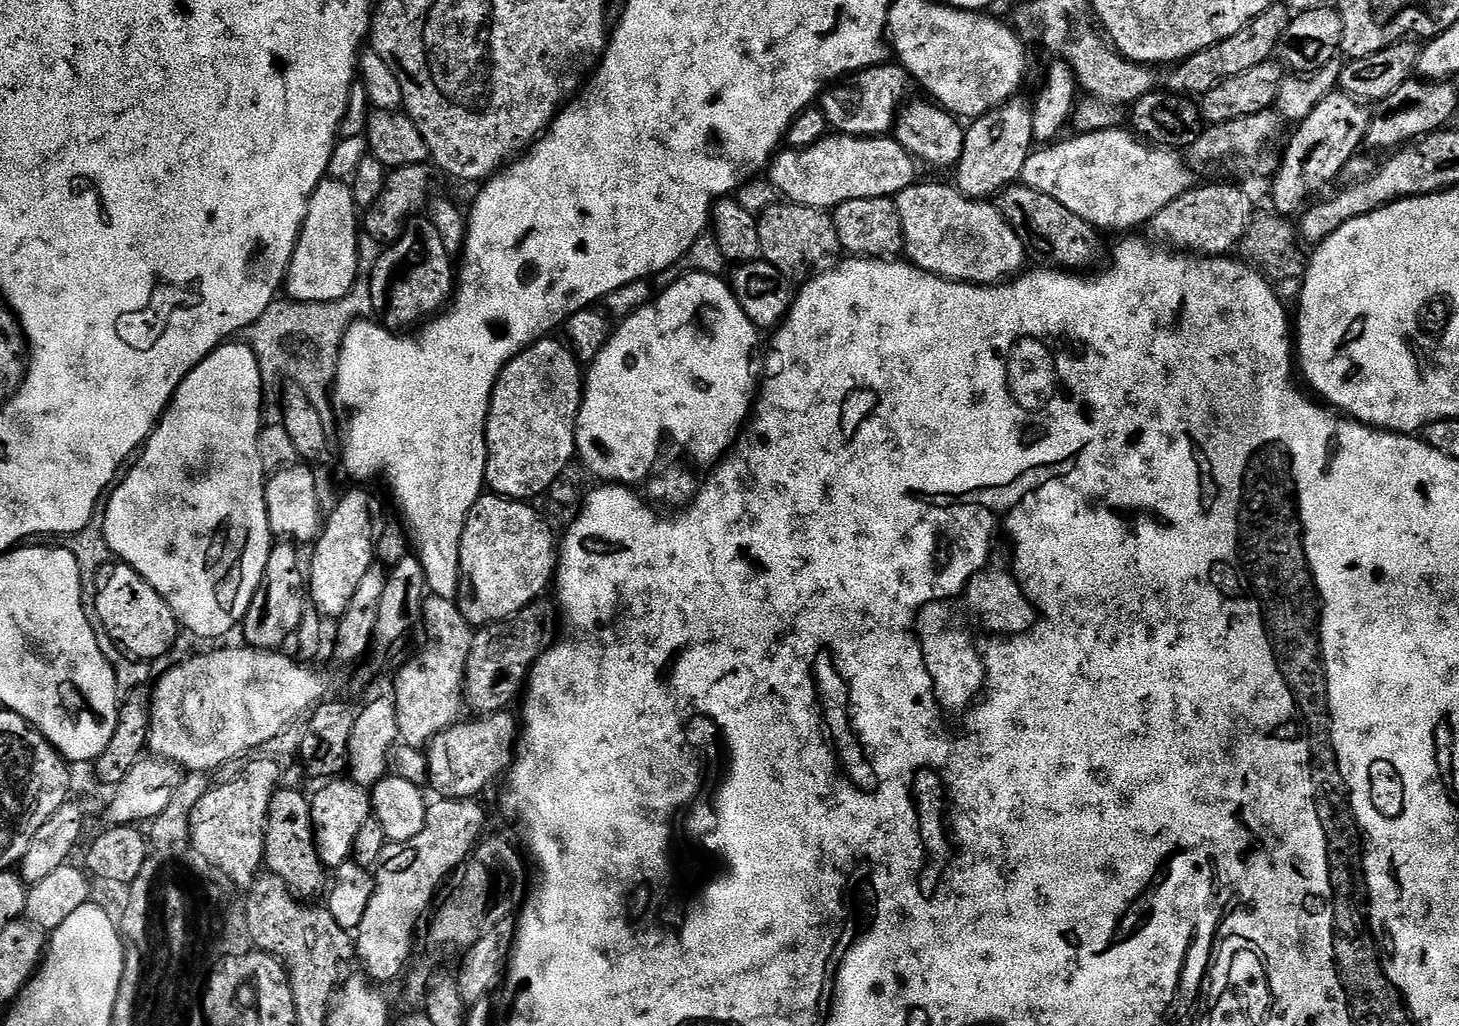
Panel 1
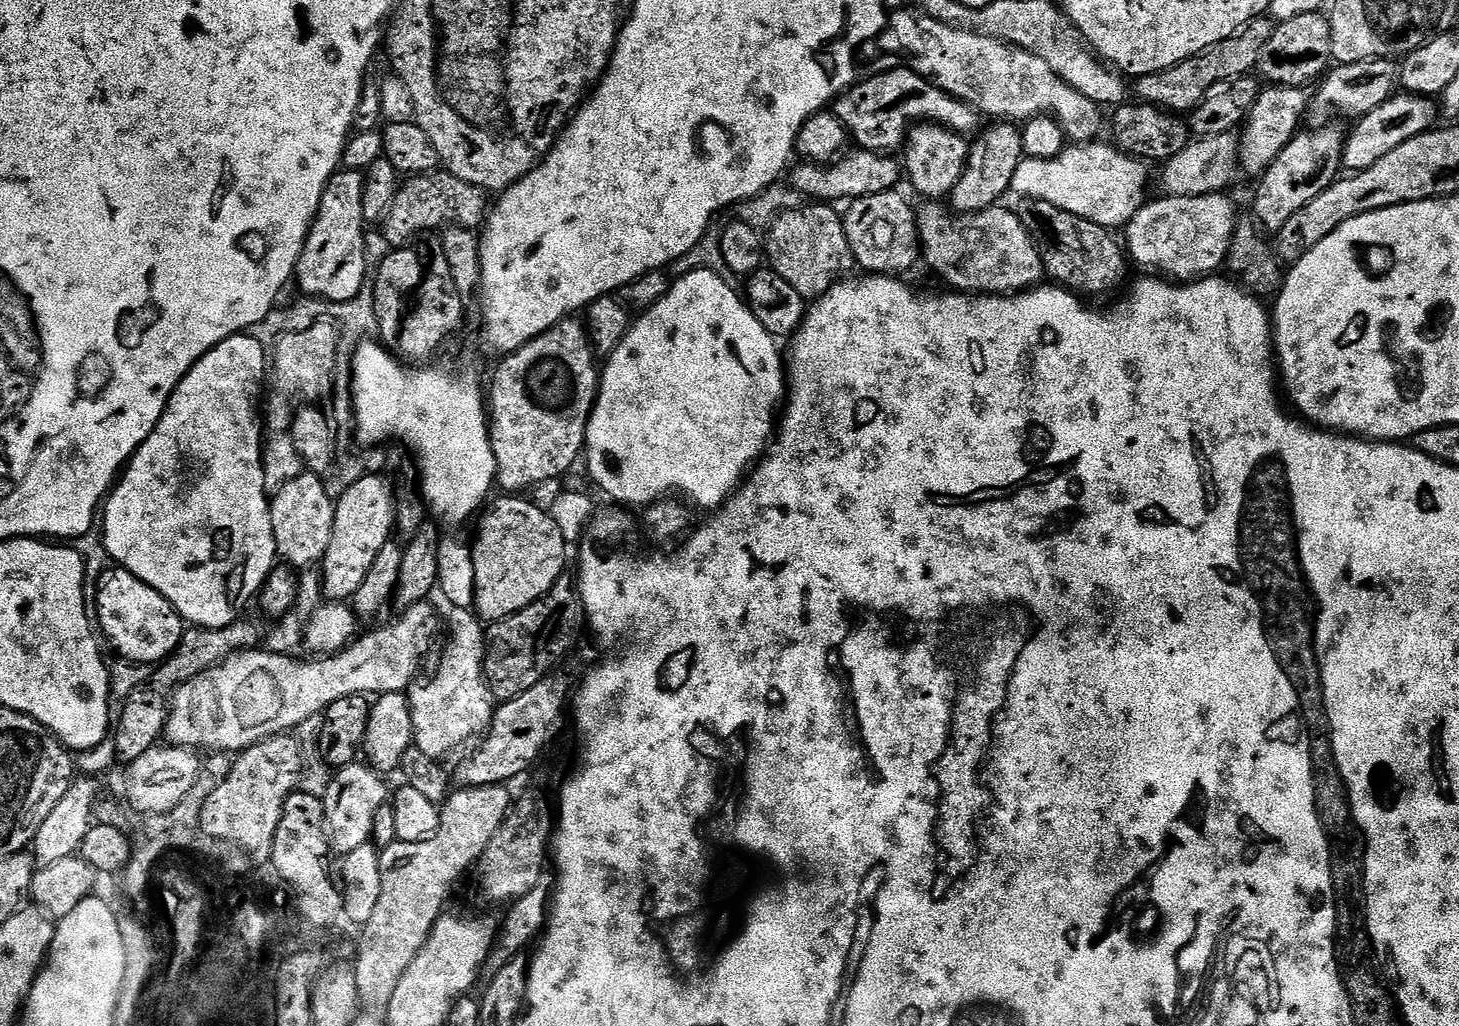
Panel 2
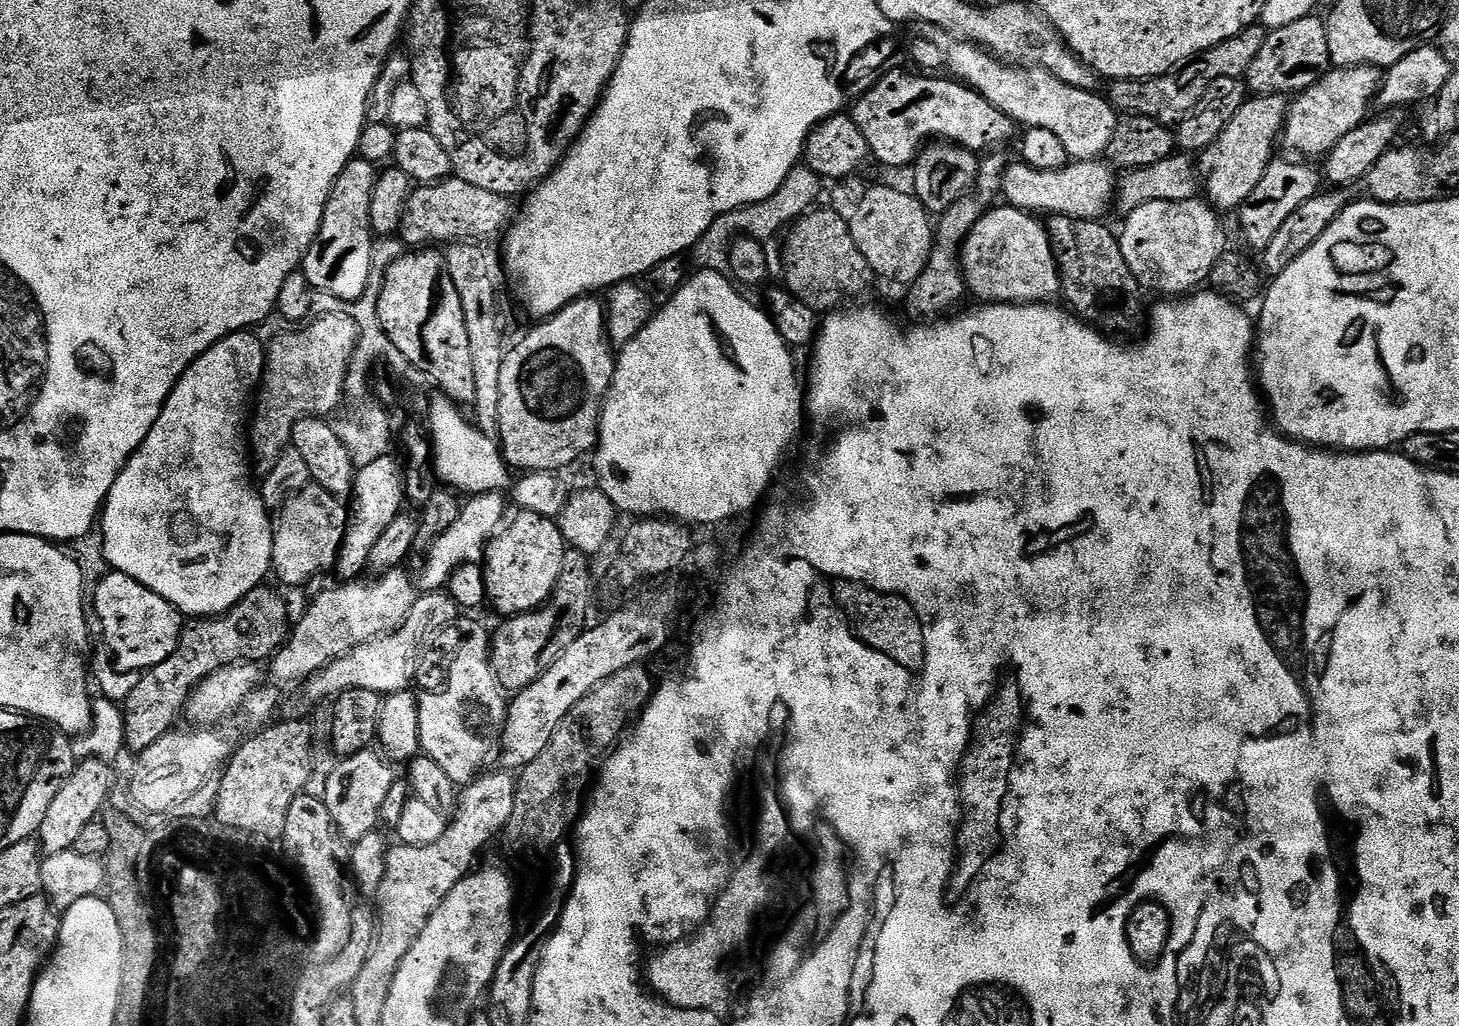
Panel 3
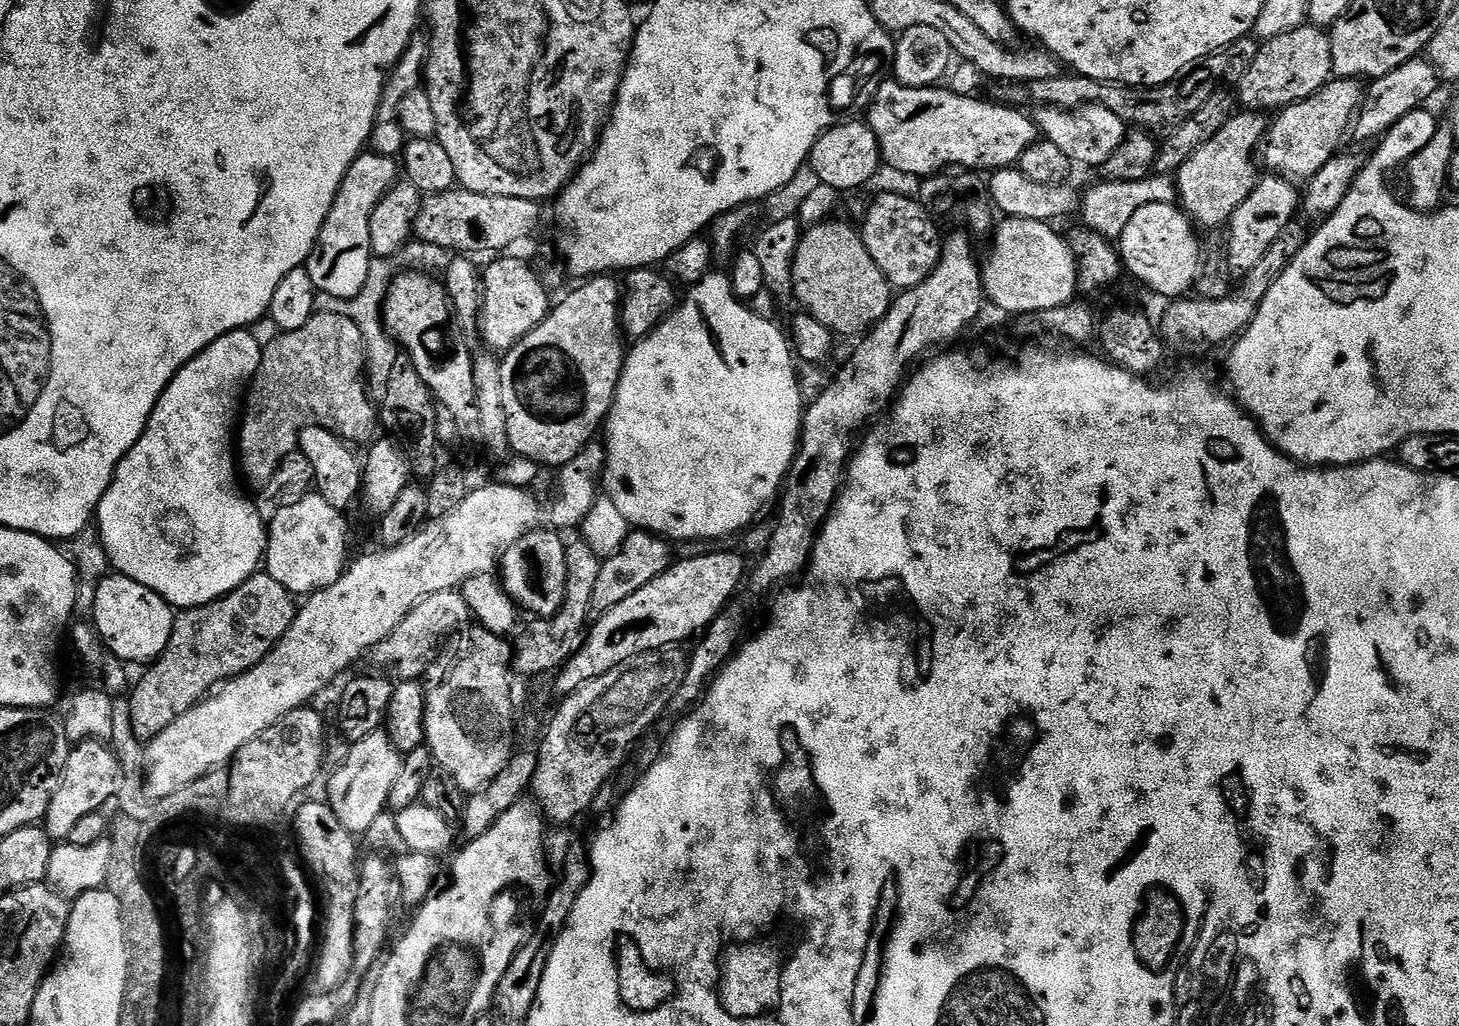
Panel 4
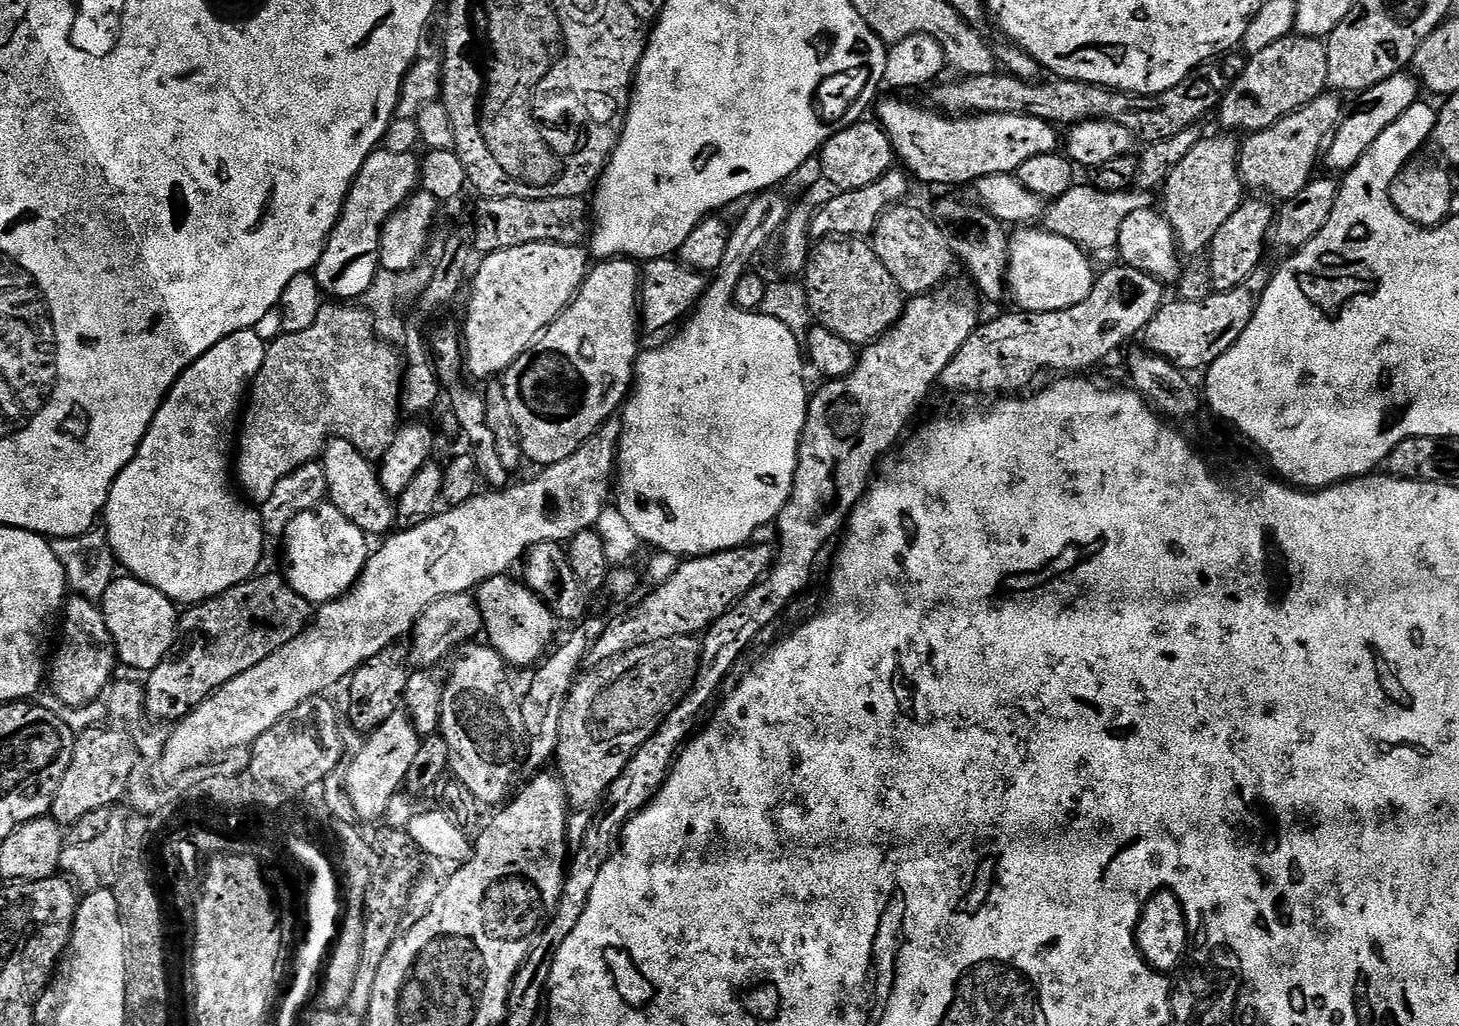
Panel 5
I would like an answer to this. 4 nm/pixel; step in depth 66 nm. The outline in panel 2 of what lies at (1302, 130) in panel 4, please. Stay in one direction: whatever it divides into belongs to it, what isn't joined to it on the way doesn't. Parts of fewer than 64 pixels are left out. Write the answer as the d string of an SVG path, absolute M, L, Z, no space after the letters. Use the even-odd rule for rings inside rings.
M1395 59L1363 60L1353 64L1336 64L1329 67L1326 75L1319 81L1320 89L1310 100L1310 120L1316 126L1331 121L1337 112L1340 116L1359 118L1378 110L1398 88L1398 64Z

